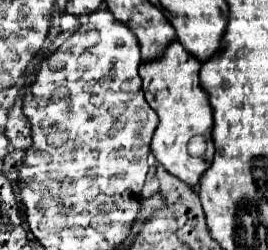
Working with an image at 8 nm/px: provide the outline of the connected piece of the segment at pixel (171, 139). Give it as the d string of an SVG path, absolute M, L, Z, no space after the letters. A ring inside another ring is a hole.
M179 41L171 43L159 61L147 61L147 63L141 63L139 67L145 99L149 107L159 115L159 127L155 129L151 151L155 159L165 167L167 173L175 175L189 187L195 187L199 183L201 175L209 169L209 163L213 161L213 155L215 155L215 147L211 139L213 115L211 115L209 97L199 85L199 69L201 69L201 63L193 55L189 55ZM195 135L203 135L209 143L207 153L201 159L193 159L187 153L187 143Z

